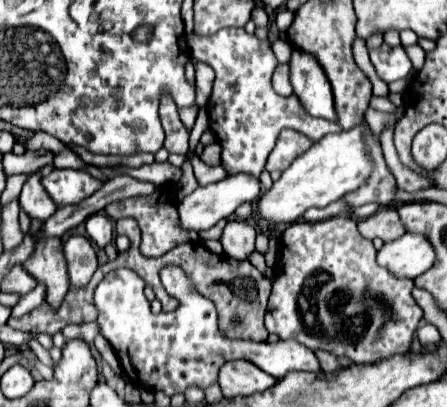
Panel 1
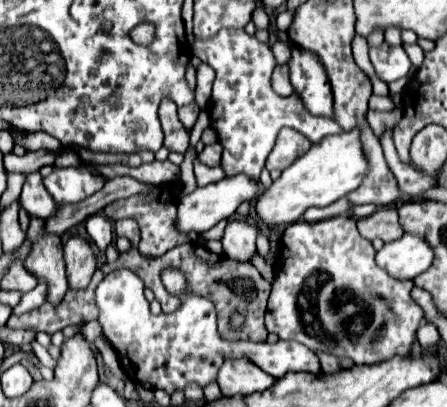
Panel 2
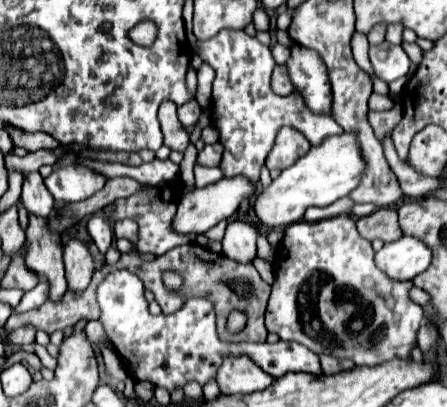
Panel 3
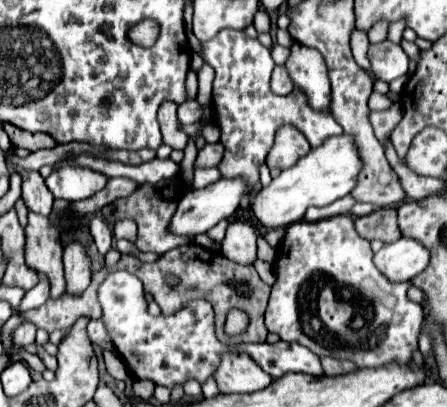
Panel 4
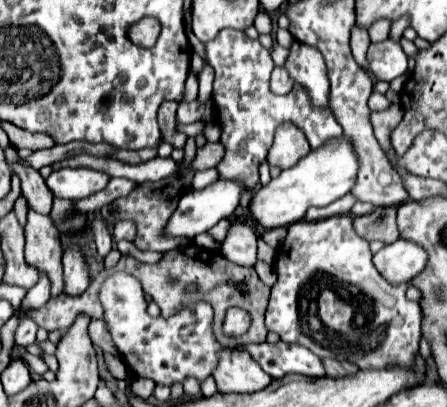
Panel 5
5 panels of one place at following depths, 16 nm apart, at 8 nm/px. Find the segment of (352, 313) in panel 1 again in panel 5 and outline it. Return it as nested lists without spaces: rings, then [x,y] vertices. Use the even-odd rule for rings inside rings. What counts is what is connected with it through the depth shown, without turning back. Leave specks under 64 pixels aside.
[[[332,216],[332,218],[326,218],[326,220],[316,220],[316,222],[308,222],[308,220],[300,220],[300,222],[294,222],[288,226],[288,236],[286,240],[280,244],[280,248],[276,250],[276,262],[274,262],[274,272],[278,276],[276,284],[272,286],[272,296],[270,296],[270,304],[268,304],[268,312],[266,312],[266,324],[268,324],[268,330],[276,332],[284,342],[288,344],[300,344],[300,346],[306,346],[310,352],[314,352],[318,358],[334,358],[334,360],[350,360],[354,362],[360,370],[382,370],[382,368],[392,368],[392,366],[398,366],[398,368],[406,368],[406,370],[412,370],[414,368],[414,362],[416,362],[416,354],[420,350],[420,338],[422,338],[422,332],[420,332],[420,322],[422,322],[422,310],[418,306],[418,302],[412,302],[406,298],[406,286],[408,284],[400,284],[400,286],[392,286],[388,284],[380,274],[378,270],[374,268],[372,264],[372,252],[370,252],[370,246],[364,238],[356,236],[356,232],[352,232],[352,216]],[[372,332],[374,334],[374,350],[366,352],[364,346],[362,346],[362,336]]]

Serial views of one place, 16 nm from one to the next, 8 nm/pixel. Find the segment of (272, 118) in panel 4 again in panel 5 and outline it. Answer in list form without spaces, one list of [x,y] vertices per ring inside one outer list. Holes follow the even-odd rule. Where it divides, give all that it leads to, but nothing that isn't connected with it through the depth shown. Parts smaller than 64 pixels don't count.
[[[222,30],[214,40],[206,44],[206,56],[208,64],[216,72],[216,122],[220,122],[222,126],[220,142],[226,146],[226,154],[216,166],[218,180],[236,180],[248,188],[258,186],[258,166],[266,158],[272,146],[274,130],[282,122],[294,122],[298,128],[302,128],[312,150],[318,150],[326,142],[342,136],[342,128],[336,122],[332,108],[314,106],[302,86],[295,85],[286,96],[276,96],[270,92],[268,80],[274,62],[270,58],[270,52],[258,40],[250,40],[240,30]]]

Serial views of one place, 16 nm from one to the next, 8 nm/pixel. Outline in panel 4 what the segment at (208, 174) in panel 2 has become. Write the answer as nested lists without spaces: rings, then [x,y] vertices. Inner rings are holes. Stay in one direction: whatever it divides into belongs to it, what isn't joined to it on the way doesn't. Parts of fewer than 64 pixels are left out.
[[[196,168],[194,170],[194,188],[204,188],[220,178],[220,172],[216,168]]]

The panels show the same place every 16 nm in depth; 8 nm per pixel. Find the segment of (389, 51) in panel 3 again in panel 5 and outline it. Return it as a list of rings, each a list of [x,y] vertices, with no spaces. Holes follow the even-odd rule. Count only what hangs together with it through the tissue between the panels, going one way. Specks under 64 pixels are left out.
[[[382,40],[376,44],[370,44],[368,54],[368,70],[374,74],[376,80],[392,82],[394,78],[402,76],[408,68],[408,58],[398,42],[394,40]]]

